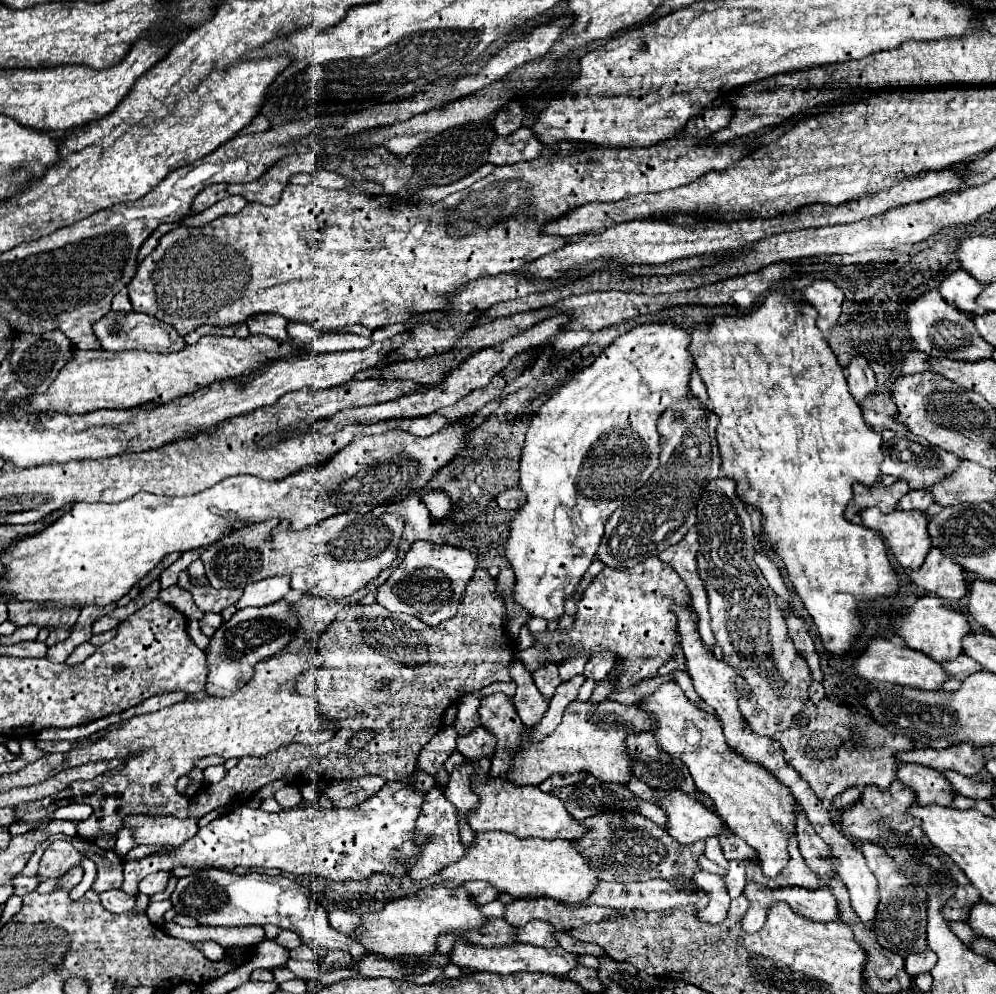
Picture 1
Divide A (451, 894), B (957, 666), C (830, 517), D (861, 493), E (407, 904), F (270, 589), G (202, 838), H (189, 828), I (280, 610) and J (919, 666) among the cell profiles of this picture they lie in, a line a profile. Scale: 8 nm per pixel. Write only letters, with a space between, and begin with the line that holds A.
A E
B
C
D
F
G
H
I
J

